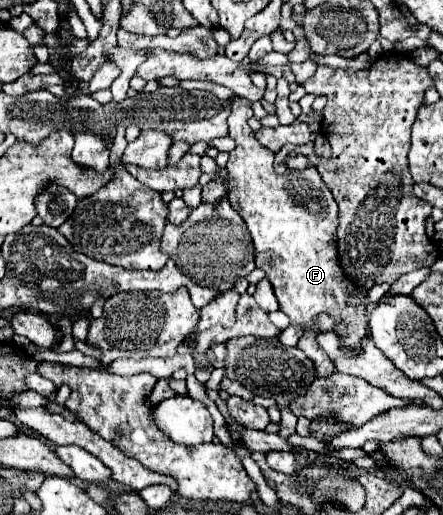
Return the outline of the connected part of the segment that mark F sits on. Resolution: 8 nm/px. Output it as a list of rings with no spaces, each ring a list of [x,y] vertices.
[[[236,98],[230,100],[230,104],[232,112],[228,118],[228,136],[236,142],[236,148],[230,152],[230,160],[226,164],[230,204],[244,218],[250,230],[256,250],[256,266],[262,268],[266,278],[272,282],[280,310],[290,318],[290,324],[304,330],[298,340],[298,348],[314,362],[316,378],[328,378],[336,372],[336,368],[326,352],[318,348],[316,336],[322,330],[314,326],[314,318],[326,312],[338,320],[334,332],[342,338],[348,354],[360,352],[360,342],[370,336],[368,320],[364,316],[368,292],[344,276],[340,266],[336,248],[336,202],[312,164],[308,166],[308,174],[288,172],[286,176],[278,176],[272,168],[274,154],[258,144],[248,126],[248,118],[254,114],[250,102]]]

